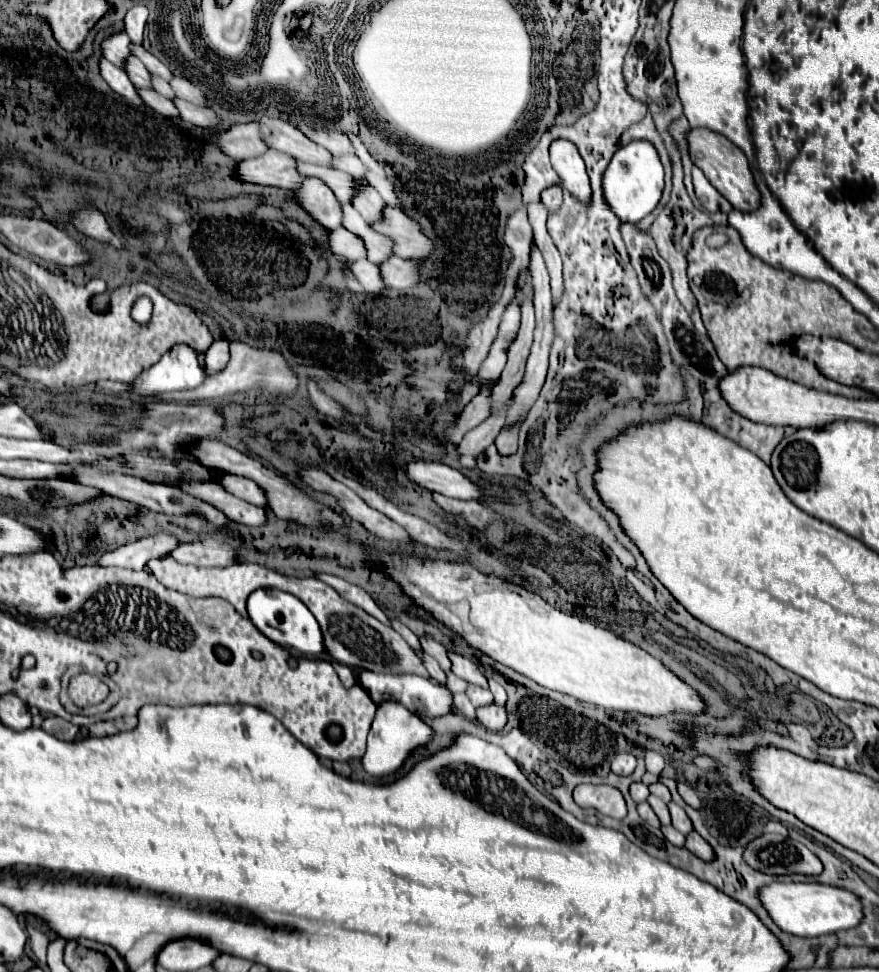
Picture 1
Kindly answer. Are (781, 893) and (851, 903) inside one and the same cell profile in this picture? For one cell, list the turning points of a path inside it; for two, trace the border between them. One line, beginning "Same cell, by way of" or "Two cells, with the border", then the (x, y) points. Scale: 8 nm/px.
Same cell, by way of (833, 894)

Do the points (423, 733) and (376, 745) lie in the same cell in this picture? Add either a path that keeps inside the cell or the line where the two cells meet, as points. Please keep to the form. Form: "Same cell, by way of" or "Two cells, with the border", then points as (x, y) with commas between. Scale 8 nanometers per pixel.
Same cell, by way of (378, 747)

